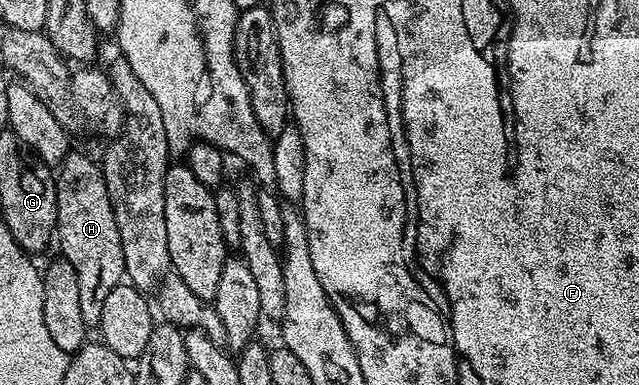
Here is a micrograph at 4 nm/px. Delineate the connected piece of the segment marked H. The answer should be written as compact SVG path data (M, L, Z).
M77 150L70 151L55 172L57 182L56 243L61 243L60 255L75 266L79 278L79 307L86 329L98 327L103 318L103 301L116 284L126 279L123 242L115 222L115 210L107 194L107 182L96 159Z

